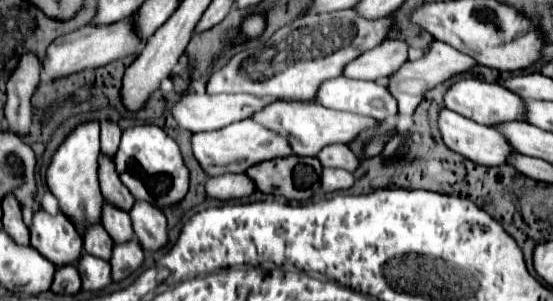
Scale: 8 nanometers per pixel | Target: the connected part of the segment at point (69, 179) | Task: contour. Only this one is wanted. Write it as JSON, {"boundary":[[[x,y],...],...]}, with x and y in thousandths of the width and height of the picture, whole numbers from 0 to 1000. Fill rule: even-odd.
{"boundary":[[[174,402],[141,415],[112,475],[112,488],[98,508],[94,542],[83,575],[83,601],[90,635],[108,674],[108,701],[130,734],[130,748],[145,767],[145,781],[184,734],[184,641],[177,621],[177,515],[181,515],[181,415]]]}

